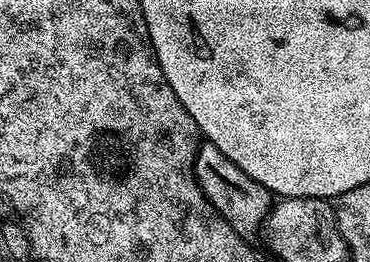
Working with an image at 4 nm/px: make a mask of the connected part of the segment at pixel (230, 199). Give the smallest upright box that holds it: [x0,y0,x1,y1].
[195,141,273,237]

